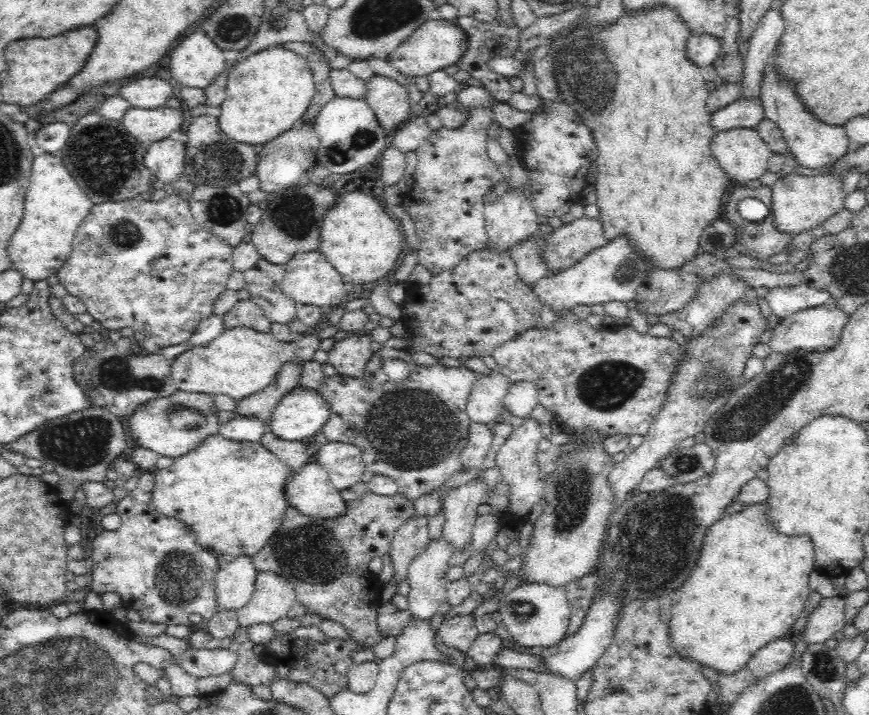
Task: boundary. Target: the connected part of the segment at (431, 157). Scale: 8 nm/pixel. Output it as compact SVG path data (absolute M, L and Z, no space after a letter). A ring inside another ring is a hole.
M469 107L467 120L458 129L444 126L432 131L431 136L415 151L417 167L413 173L414 186L402 201L415 224L419 238L417 249L418 263L425 266L431 274L442 272L456 266L470 252L491 246L486 232L483 211L487 203L486 194L505 178L505 170L498 168L486 153L488 130L493 126L494 112L491 107Z

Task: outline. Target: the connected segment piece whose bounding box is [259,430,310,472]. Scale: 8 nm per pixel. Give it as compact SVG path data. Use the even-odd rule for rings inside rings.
M268 430L259 443L263 444L263 447L267 448L269 452L278 456L280 460L284 461L293 472L310 463L308 450L300 440L282 440L271 430Z

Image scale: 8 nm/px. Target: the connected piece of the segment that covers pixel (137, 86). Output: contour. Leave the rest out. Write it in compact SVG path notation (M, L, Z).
M157 77L142 78L124 84L120 97L128 100L132 108L144 109L164 107L170 99L176 98L171 84Z

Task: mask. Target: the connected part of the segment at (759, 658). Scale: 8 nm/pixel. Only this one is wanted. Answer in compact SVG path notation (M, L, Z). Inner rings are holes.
M790 638L773 640L754 652L746 666L756 680L764 679L790 662L792 644Z

